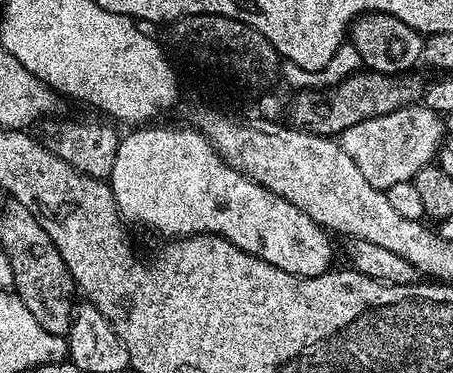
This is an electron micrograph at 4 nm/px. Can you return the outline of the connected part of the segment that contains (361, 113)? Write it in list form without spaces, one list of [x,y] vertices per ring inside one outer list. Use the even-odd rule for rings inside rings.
[[[360,69],[332,86],[317,90],[297,90],[292,95],[293,99],[287,100],[286,119],[299,130],[336,137],[341,131],[350,129],[350,125],[358,125],[358,121],[413,106],[423,96],[425,86],[425,80],[420,80],[416,73],[383,75],[377,71]]]

